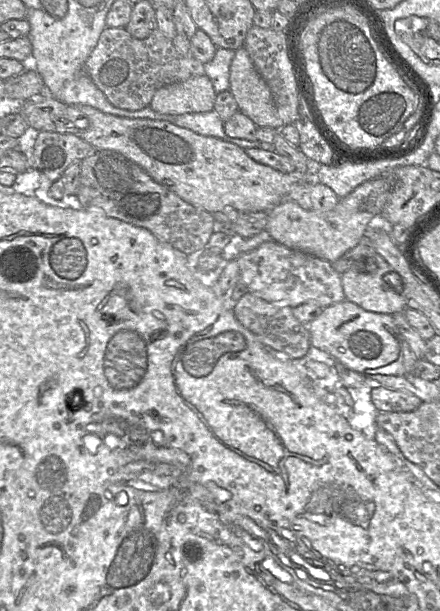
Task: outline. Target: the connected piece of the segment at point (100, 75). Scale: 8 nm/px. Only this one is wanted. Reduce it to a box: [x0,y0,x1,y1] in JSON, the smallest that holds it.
[84,28,205,111]

